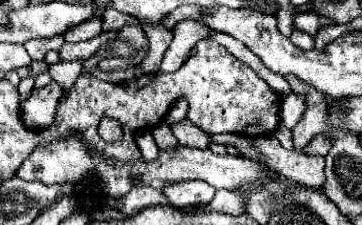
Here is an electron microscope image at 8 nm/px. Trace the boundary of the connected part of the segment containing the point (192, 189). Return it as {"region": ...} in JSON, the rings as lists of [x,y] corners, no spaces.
{"region":[[[189,180],[189,182],[169,184],[163,194],[169,200],[169,204],[179,206],[179,208],[199,206],[199,204],[205,206],[211,202],[215,188],[209,186],[207,182],[201,182],[201,180]]]}

